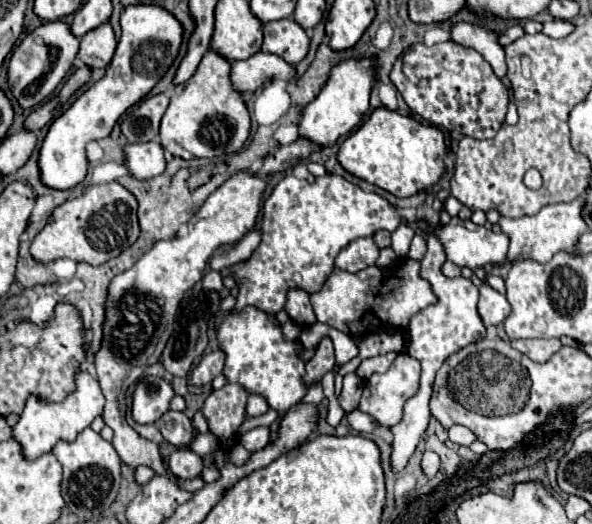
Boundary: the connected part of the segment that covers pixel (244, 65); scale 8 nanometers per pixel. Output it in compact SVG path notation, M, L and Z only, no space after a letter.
M256 52L246 60L236 60L230 72L234 88L244 96L254 94L262 84L270 80L292 80L294 76L296 68L270 52Z

